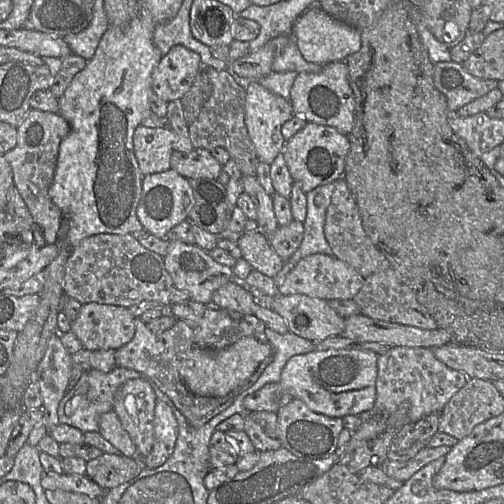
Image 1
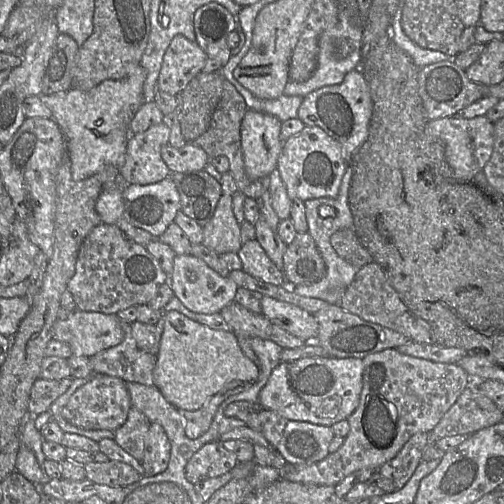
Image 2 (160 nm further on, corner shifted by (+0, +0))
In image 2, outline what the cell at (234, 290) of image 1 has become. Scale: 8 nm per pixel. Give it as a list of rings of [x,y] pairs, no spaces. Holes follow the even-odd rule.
[[[233,301],[220,311],[233,333],[269,339],[272,322],[262,313],[254,313]]]

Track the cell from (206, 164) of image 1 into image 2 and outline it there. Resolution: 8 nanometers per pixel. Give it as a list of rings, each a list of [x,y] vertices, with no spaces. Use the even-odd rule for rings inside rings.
[[[187,142],[181,148],[175,148],[169,143],[165,144],[161,149],[161,155],[171,172],[203,170],[210,160],[208,154],[192,142]]]

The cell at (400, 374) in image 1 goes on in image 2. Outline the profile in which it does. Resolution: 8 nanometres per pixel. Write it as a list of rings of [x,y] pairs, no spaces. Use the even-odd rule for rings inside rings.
[[[395,348],[368,355],[363,358],[363,364],[363,387],[359,405],[347,418],[350,430],[341,447],[314,463],[289,464],[286,462],[280,468],[280,479],[304,484],[334,486],[357,470],[364,468],[379,470],[381,465],[392,459],[402,449],[411,436],[420,432],[431,432],[459,395],[473,381],[468,373],[456,363],[434,362],[403,354]]]

